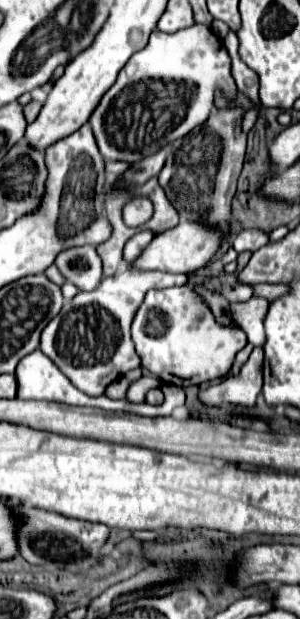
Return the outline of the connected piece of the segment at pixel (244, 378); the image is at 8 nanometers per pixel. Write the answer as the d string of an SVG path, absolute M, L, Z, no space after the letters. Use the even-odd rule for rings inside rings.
M254 347L254 351L250 353L248 361L242 365L238 375L228 375L220 383L200 391L198 399L210 407L220 405L254 407L262 391L262 361L264 361L264 349Z

